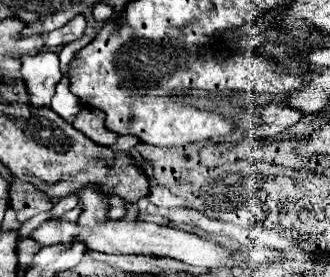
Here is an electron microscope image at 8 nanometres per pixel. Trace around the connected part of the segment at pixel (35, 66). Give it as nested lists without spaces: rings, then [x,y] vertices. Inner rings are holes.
[[[36,53],[36,55],[24,55],[20,59],[22,59],[22,77],[24,83],[28,85],[32,105],[34,107],[50,105],[50,99],[56,93],[56,85],[62,79],[58,55]]]

